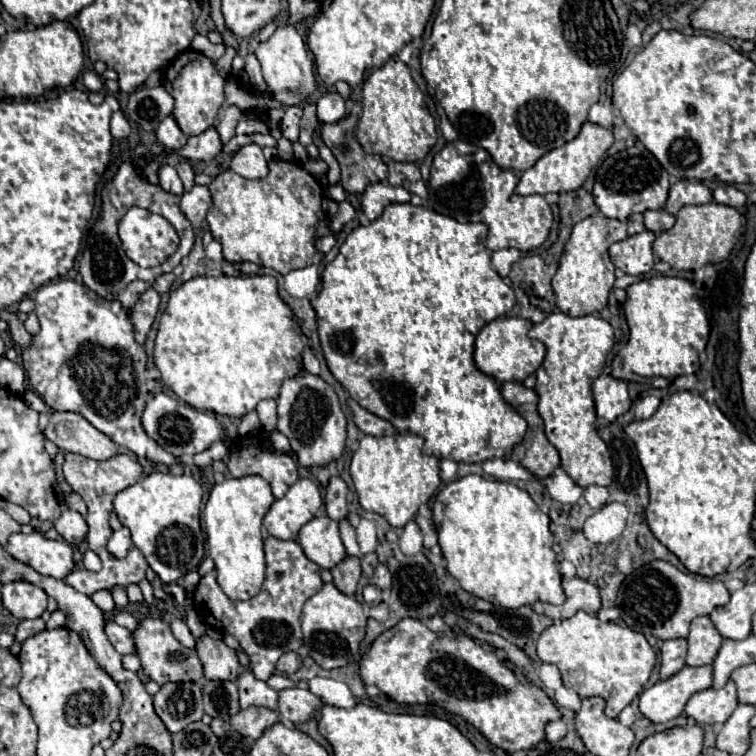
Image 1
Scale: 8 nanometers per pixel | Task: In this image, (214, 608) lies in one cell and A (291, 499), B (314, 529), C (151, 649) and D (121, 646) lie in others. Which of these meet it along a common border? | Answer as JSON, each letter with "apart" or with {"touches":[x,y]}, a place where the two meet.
{"A":{"touches":[281,539]},"B":{"touches":[308,557]},"C":"apart","D":"apart"}

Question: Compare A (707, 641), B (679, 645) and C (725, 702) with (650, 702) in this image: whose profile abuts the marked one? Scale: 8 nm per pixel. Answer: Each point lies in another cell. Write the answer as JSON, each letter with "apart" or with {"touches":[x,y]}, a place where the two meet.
{"A":{"touches":[699,665]},"B":{"touches":[673,673]},"C":{"touches":[694,693]}}

